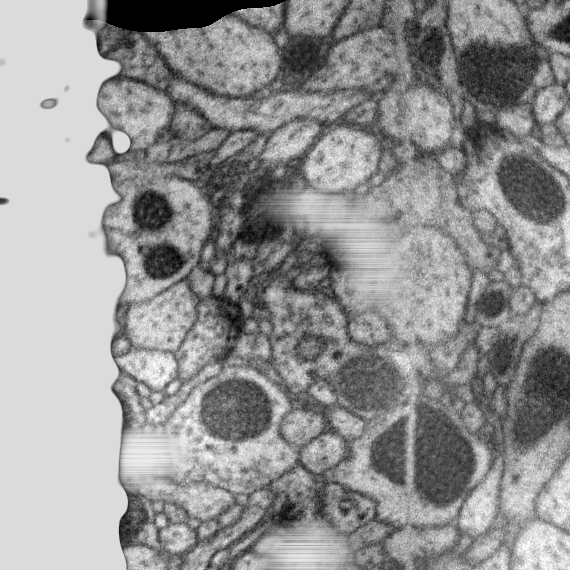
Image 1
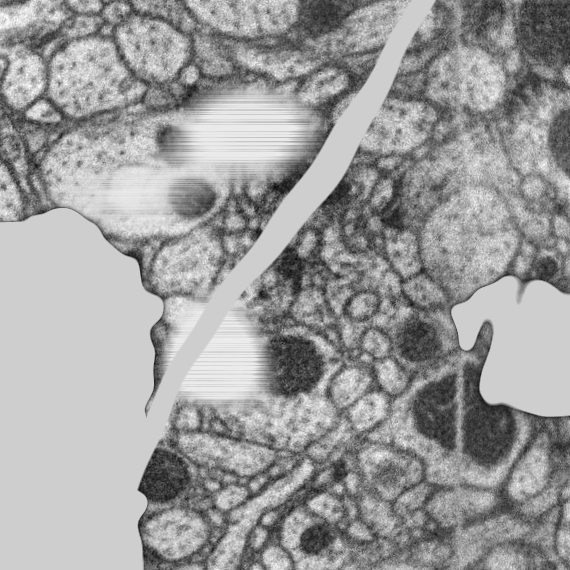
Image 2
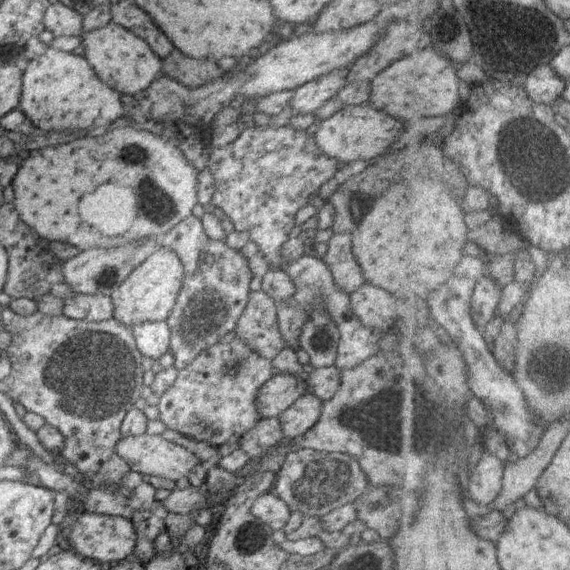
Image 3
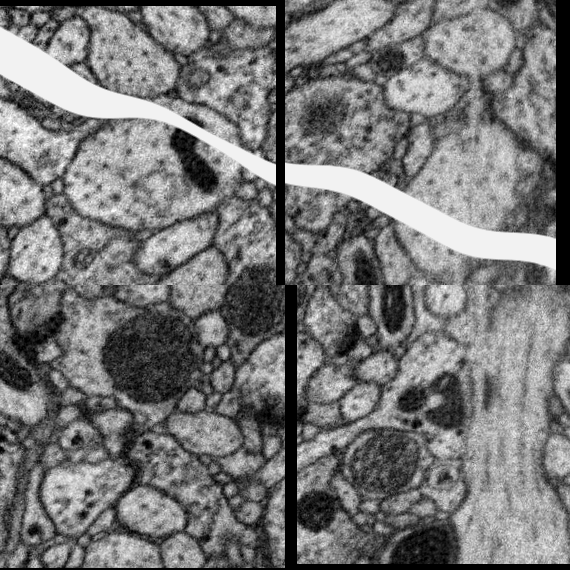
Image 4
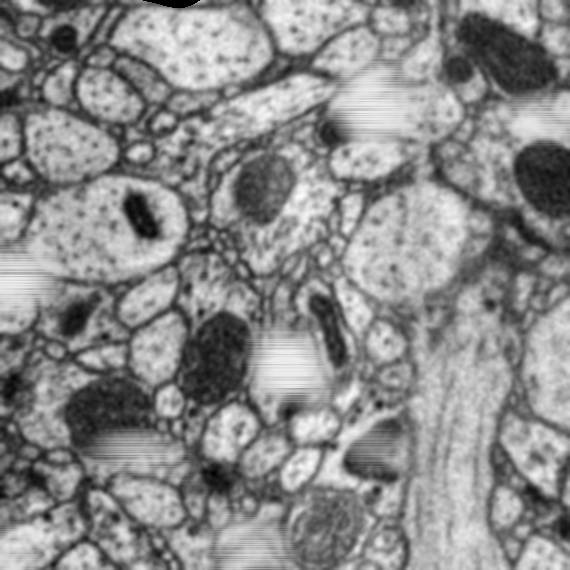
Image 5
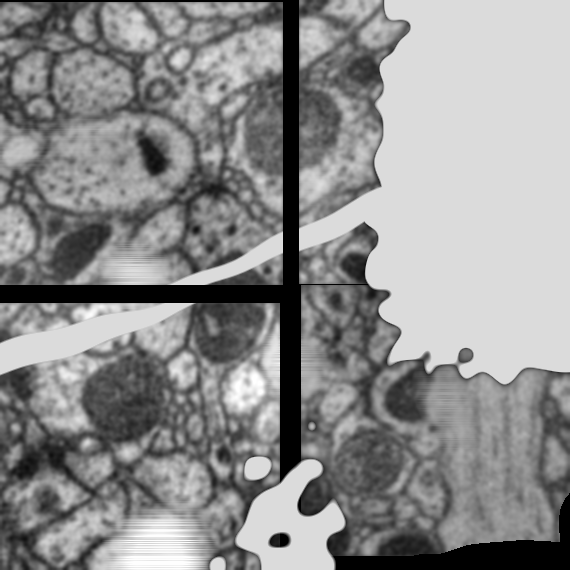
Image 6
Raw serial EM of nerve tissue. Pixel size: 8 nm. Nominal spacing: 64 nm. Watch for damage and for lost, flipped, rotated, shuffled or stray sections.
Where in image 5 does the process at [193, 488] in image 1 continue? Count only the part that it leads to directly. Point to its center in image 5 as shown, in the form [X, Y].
[151, 502]

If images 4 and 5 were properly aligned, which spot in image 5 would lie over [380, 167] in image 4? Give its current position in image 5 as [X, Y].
[319, 237]

